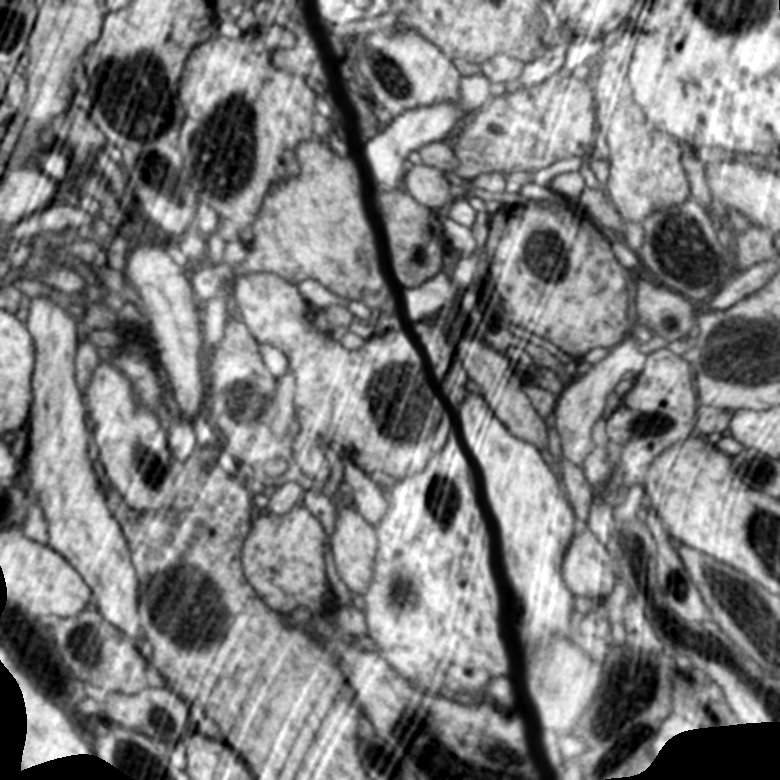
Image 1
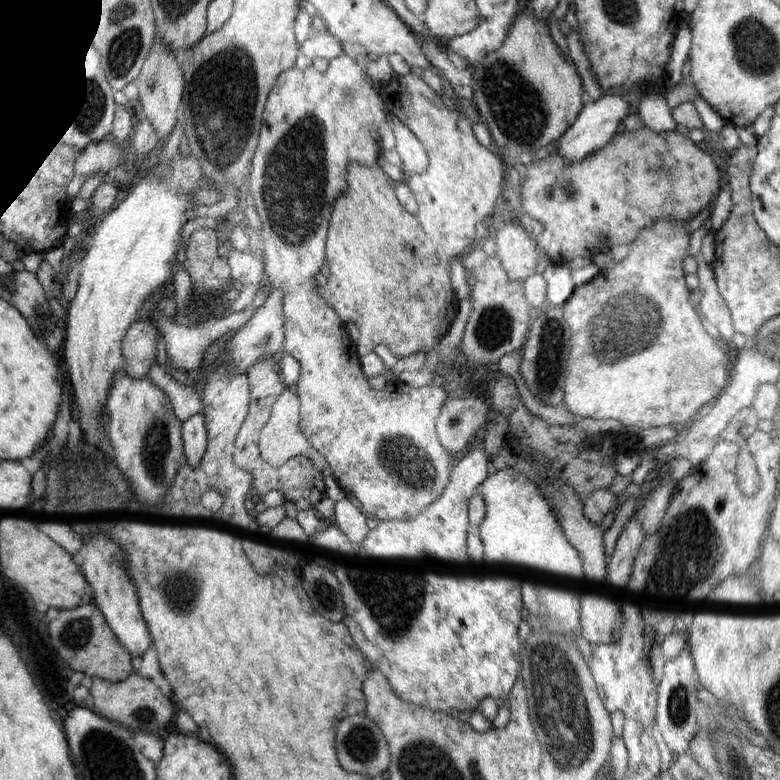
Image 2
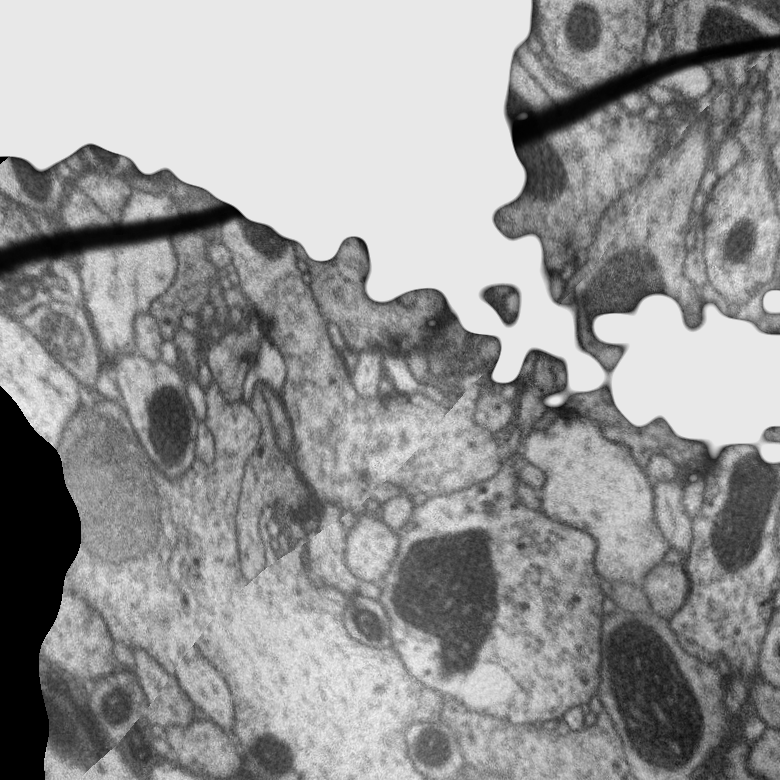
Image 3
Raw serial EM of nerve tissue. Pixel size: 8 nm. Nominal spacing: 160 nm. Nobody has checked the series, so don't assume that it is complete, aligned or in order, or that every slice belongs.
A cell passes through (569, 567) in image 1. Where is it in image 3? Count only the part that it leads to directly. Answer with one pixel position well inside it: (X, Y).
(667, 587)

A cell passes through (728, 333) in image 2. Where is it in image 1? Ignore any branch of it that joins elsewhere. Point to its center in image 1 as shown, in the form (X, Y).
(598, 208)

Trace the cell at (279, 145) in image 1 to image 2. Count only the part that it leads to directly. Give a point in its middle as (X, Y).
(383, 449)

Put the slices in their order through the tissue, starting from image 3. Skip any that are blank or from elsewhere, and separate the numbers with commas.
3, 2, 1

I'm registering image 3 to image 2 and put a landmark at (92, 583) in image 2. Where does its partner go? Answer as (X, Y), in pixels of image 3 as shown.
(127, 655)

